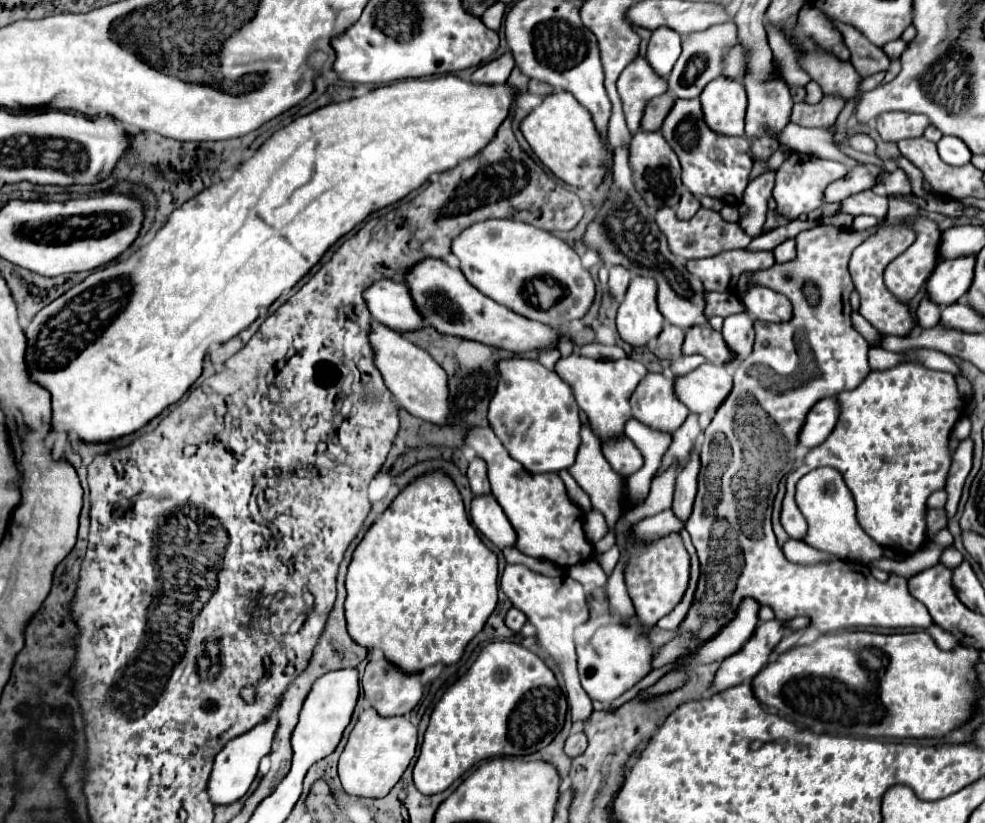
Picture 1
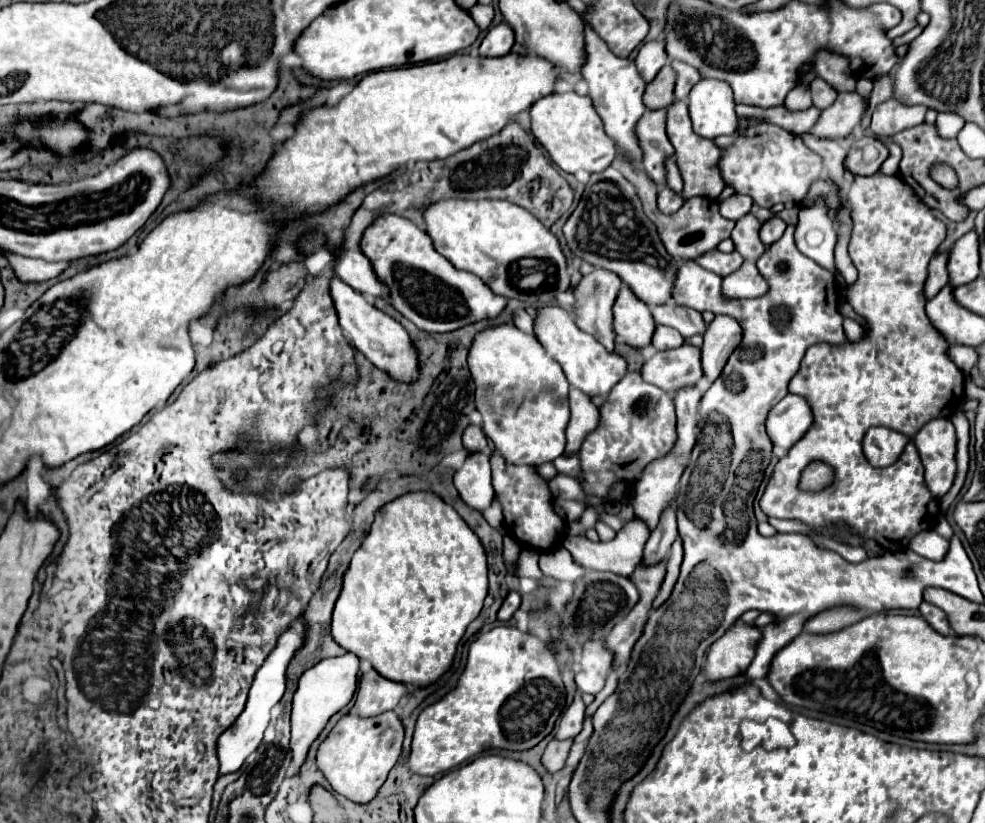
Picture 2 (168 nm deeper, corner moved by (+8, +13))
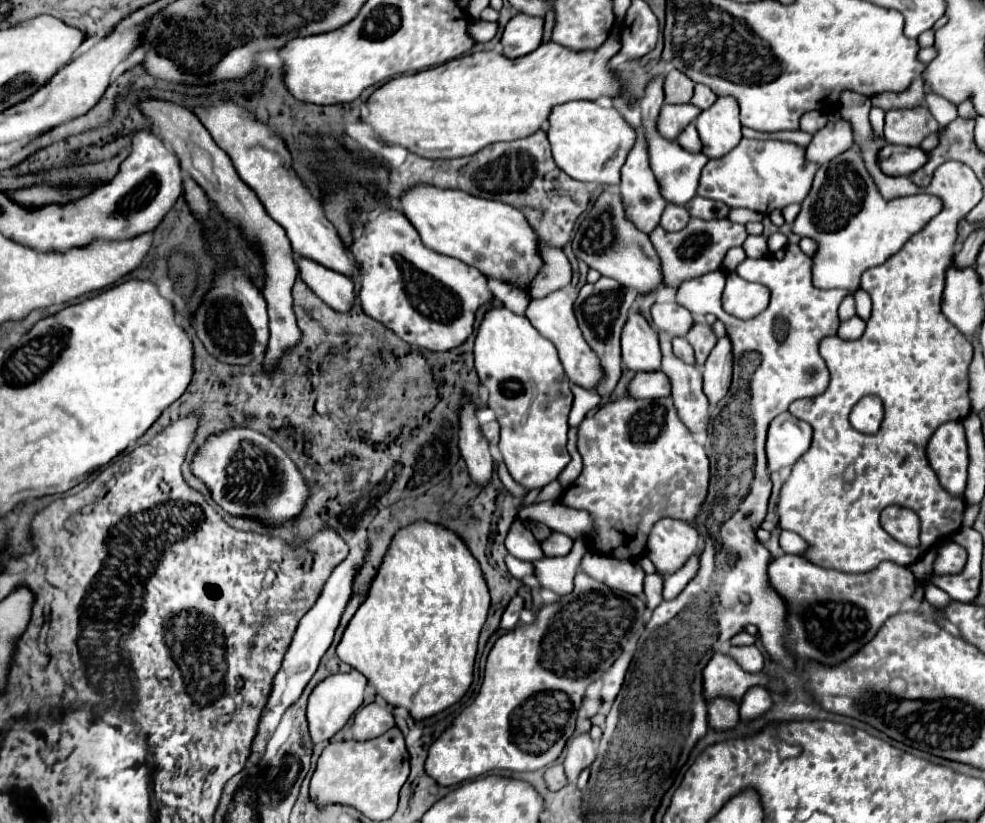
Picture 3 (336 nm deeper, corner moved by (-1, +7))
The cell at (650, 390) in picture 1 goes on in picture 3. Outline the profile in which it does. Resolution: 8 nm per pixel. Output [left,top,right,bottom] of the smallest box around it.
[561,396,709,560]

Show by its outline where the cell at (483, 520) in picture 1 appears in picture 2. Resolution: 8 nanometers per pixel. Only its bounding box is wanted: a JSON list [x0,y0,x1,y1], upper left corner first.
[454,452,494,510]

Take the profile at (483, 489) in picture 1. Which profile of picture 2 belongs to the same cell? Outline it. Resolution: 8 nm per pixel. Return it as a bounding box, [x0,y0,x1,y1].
[462,424,488,452]

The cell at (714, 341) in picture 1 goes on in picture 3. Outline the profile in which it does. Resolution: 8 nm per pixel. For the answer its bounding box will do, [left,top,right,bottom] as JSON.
[651,302,695,336]

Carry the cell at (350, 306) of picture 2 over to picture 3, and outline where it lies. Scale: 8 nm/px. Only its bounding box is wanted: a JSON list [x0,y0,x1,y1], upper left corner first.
[299,258,357,312]

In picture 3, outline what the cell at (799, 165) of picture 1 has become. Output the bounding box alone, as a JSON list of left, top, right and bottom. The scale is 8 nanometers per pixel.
[697,140,817,214]

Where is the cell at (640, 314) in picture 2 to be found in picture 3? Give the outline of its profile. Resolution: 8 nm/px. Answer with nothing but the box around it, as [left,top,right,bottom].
[621,308,661,372]

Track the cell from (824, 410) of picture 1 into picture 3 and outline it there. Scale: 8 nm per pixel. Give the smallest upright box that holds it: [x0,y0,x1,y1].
[767,412,813,472]

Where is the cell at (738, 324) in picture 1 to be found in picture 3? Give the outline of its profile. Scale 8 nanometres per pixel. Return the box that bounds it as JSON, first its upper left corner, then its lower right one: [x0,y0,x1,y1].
[703,336,733,404]

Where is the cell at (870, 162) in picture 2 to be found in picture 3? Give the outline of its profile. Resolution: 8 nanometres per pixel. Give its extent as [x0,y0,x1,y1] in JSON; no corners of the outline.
[877,144,927,176]

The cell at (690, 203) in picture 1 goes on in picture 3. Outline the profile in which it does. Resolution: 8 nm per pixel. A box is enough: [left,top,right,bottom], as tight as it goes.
[661,204,689,232]

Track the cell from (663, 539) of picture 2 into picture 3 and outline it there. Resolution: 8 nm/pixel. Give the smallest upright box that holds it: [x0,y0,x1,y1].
[645,572,665,610]

